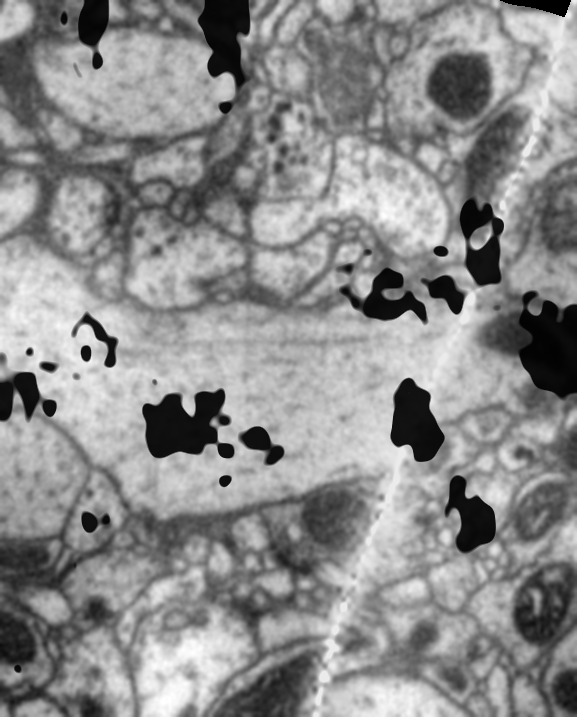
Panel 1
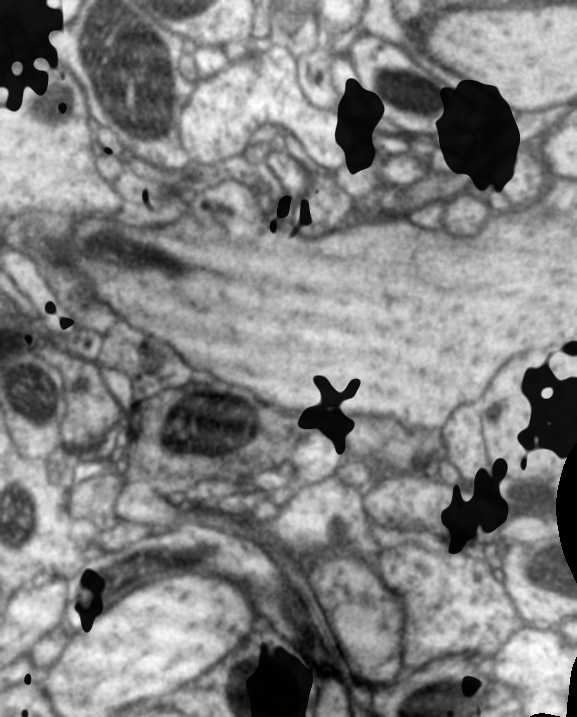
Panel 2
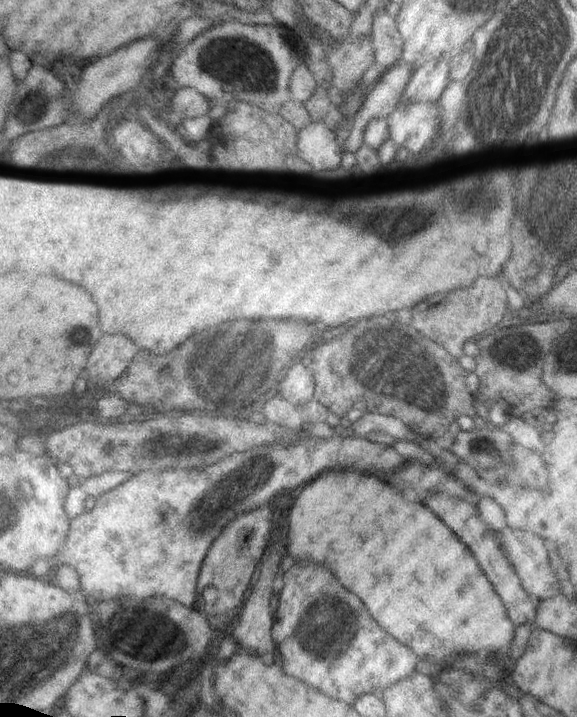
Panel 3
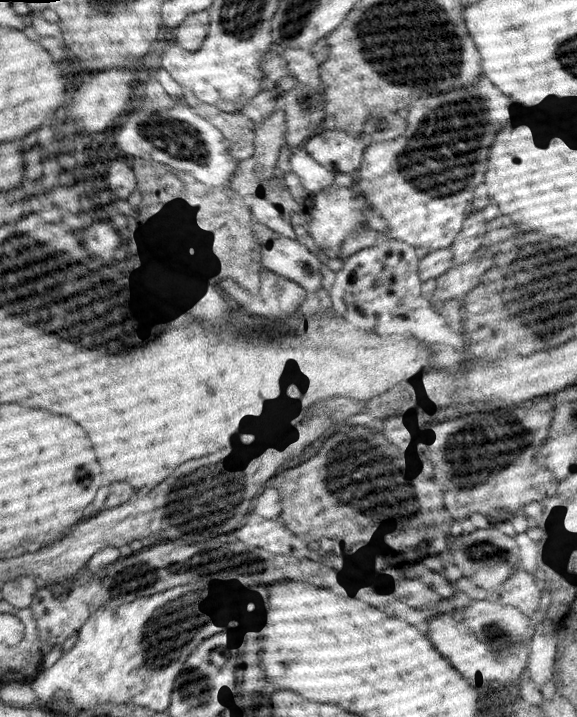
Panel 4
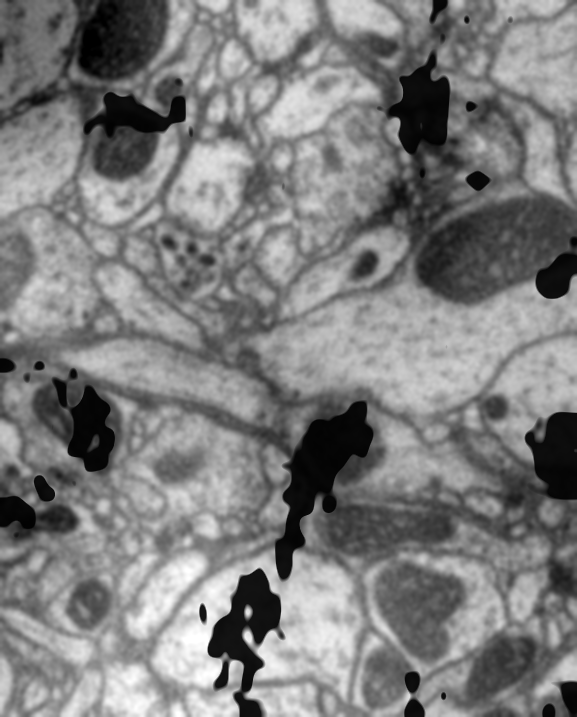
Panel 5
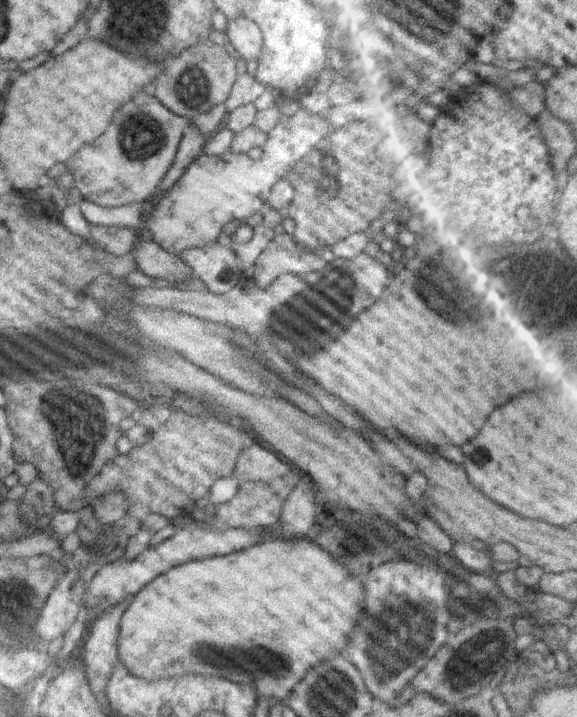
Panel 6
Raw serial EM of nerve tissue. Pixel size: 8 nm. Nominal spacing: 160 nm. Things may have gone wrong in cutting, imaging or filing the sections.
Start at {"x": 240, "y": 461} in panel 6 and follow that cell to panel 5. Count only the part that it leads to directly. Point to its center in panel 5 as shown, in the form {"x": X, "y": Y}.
{"x": 276, "y": 467}

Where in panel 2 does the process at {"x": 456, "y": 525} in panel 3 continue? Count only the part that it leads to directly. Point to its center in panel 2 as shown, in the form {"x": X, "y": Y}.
{"x": 200, "y": 550}

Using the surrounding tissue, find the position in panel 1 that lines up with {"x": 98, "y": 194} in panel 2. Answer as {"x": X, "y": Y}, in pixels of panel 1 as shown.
{"x": 518, "y": 283}

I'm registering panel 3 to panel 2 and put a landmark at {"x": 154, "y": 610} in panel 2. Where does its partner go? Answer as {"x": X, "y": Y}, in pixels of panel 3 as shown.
{"x": 438, "y": 559}

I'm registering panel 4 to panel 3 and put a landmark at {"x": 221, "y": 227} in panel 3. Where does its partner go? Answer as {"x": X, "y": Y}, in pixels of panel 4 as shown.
{"x": 191, "y": 369}

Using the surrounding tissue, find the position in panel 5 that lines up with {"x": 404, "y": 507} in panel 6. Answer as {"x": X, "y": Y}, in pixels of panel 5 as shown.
{"x": 403, "y": 477}

